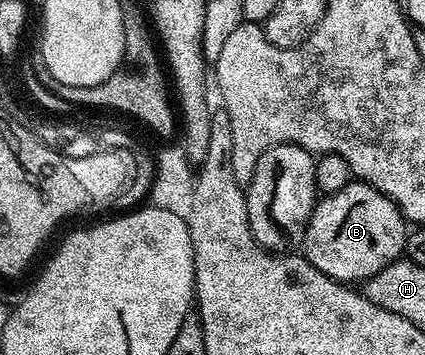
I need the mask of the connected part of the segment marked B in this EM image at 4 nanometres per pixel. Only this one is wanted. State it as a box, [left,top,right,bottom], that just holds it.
[302,179,409,283]

